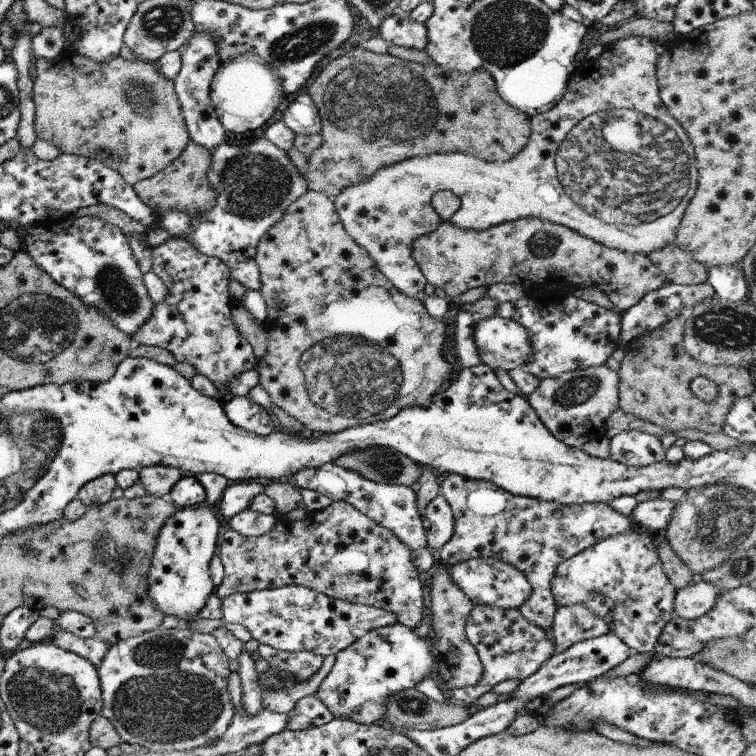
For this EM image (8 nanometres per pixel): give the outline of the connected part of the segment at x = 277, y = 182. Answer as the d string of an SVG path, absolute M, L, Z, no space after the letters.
M266 137L258 138L246 146L235 146L224 141L211 152L208 180L215 190L216 204L202 217L192 217L194 233L186 238L201 253L216 257L226 263L231 279L237 280L248 290L261 290L260 271L255 261L257 246L265 232L280 220L285 210L306 191L307 181L292 164L287 152L278 148Z

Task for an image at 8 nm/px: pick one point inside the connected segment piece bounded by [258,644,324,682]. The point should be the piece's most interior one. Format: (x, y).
(301, 666)

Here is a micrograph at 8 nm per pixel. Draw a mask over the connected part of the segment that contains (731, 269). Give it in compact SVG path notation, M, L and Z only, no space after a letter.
M716 265L708 268L708 282L722 301L748 300L749 288L740 265Z

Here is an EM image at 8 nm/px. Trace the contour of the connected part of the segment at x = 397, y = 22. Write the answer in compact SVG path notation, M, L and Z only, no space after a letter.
M398 11L386 17L379 26L380 36L392 45L424 51L428 44L425 23L414 22L408 14Z

